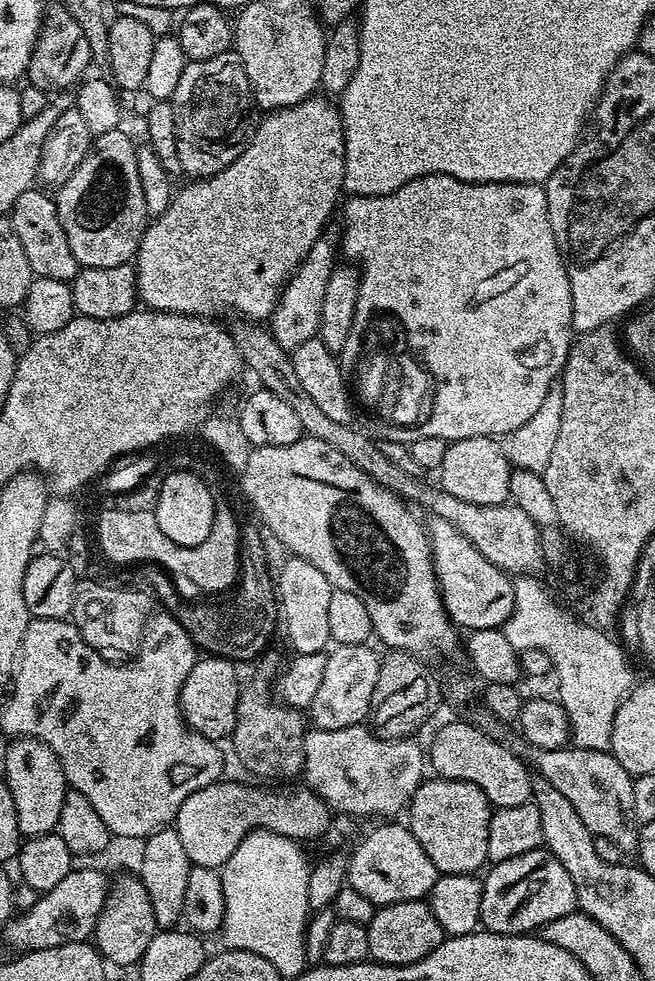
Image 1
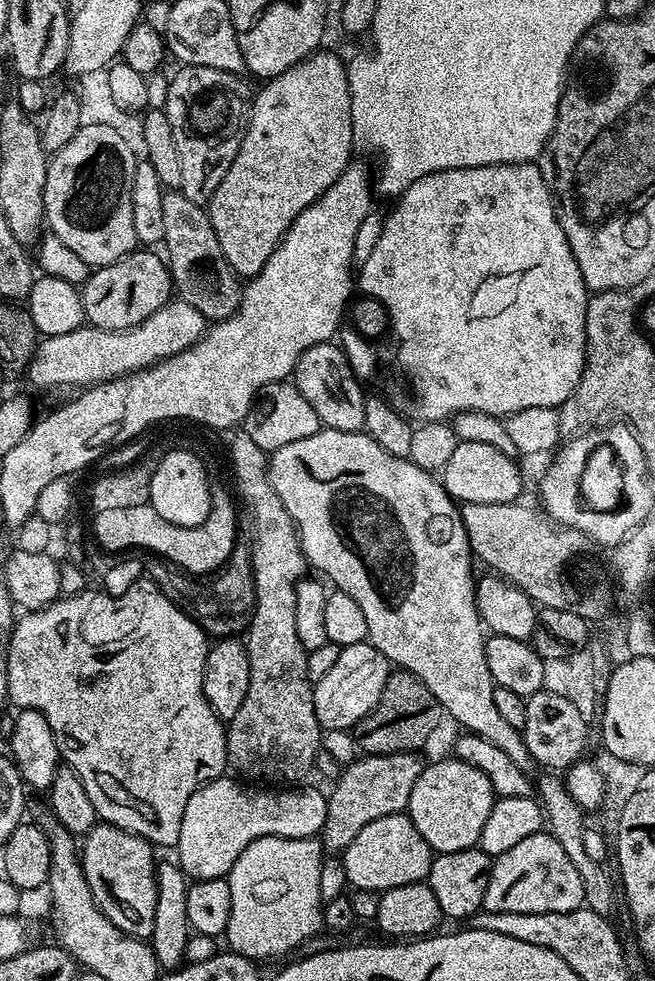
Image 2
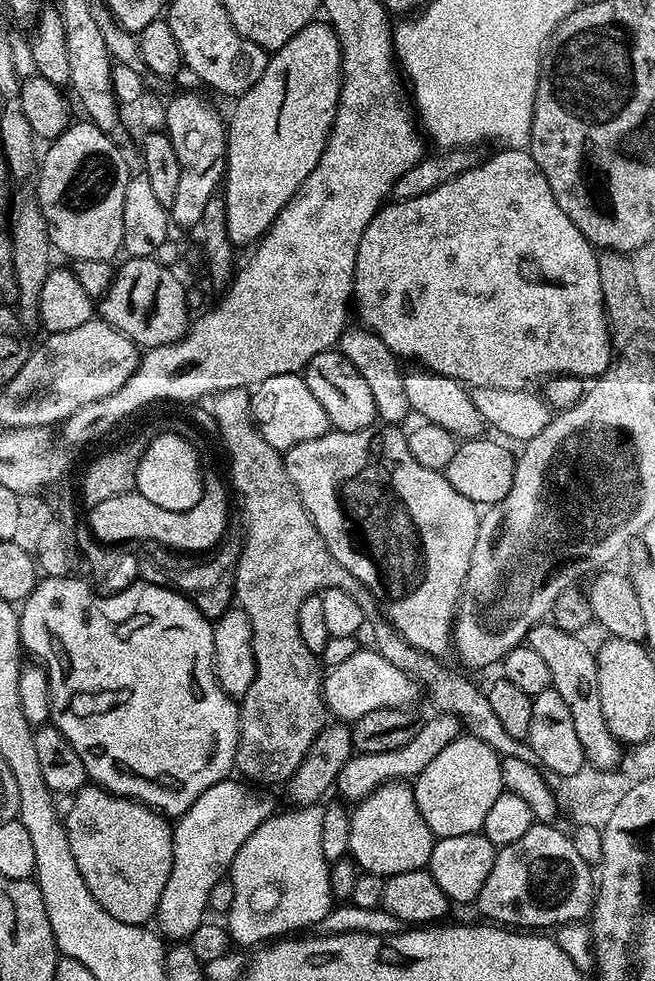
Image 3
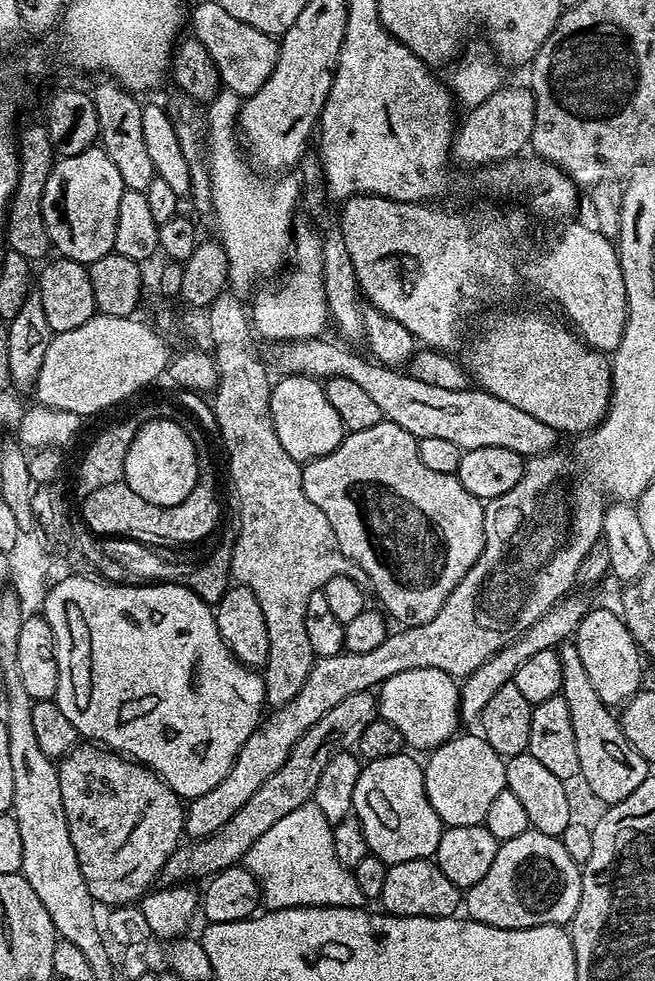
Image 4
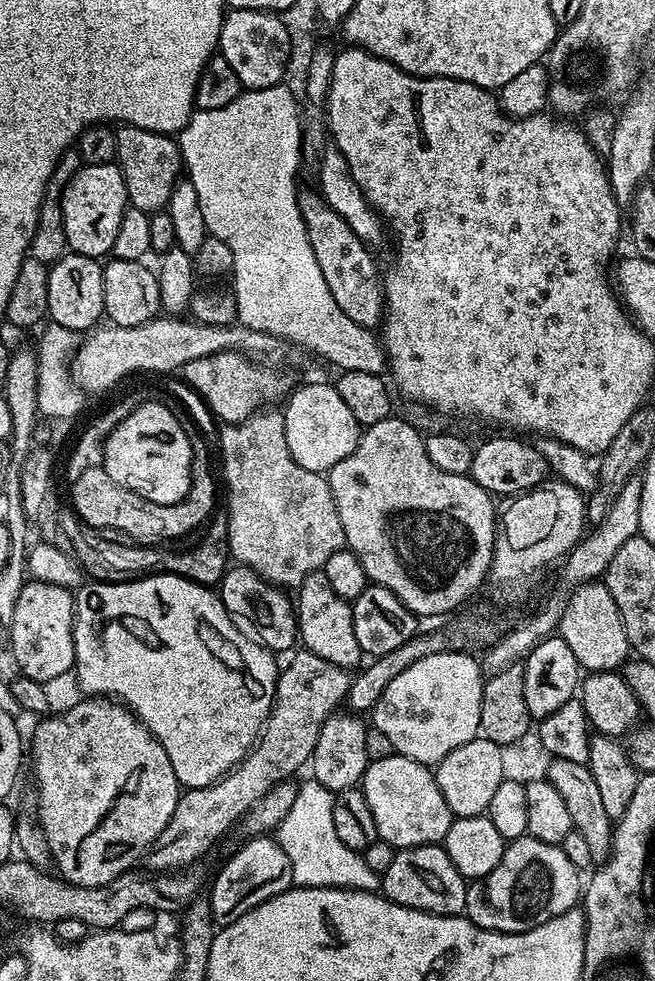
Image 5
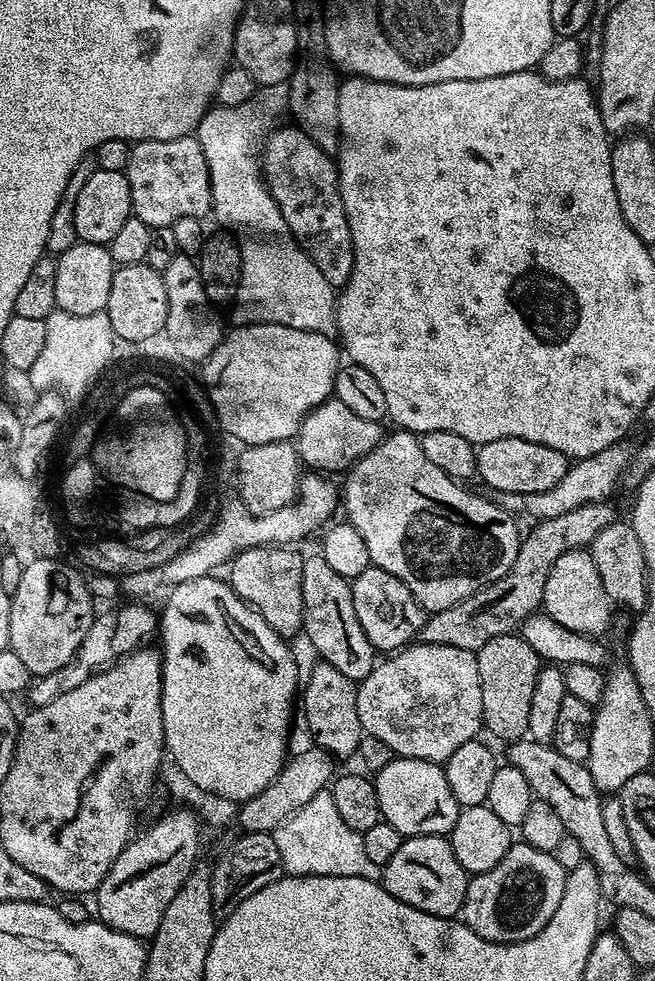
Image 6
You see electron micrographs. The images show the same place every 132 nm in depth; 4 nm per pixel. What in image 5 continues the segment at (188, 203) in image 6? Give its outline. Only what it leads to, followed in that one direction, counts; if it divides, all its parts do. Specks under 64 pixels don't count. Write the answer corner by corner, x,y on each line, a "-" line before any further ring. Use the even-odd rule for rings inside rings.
133,124
119,125
115,133
115,163
124,175
129,205
149,214
167,209
176,181
182,176
179,143
171,135
142,130

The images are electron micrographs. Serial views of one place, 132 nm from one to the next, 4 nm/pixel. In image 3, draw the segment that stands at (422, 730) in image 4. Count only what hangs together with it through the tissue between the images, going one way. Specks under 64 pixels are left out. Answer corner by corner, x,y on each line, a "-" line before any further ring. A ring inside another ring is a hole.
357,650
346,658
346,662
338,662
338,666
328,668
322,680
324,702
329,713
332,712
337,721
355,722
362,714
370,714
370,710
383,708
402,708
411,705
412,699
418,696
418,685
411,676
406,675
398,666
386,662
382,654
375,650

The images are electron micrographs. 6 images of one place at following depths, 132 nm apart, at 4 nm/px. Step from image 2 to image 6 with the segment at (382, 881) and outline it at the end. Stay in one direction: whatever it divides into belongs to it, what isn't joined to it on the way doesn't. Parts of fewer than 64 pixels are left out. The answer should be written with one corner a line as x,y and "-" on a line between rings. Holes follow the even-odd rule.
401,756
375,773
378,806
383,823
394,826
405,838
410,836
448,836
458,822
460,804
450,791
443,767
434,762

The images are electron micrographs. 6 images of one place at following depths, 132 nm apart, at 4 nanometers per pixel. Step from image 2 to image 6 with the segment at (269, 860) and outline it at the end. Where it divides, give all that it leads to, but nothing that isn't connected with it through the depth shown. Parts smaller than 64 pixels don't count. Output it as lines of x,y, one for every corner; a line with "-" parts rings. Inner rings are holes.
331,791
314,794
306,806
302,806
288,819
276,827
275,833
278,854
284,863
284,871
289,876
341,876
366,878
379,881
382,876
381,865
375,864
362,846
362,835
350,830
342,822

